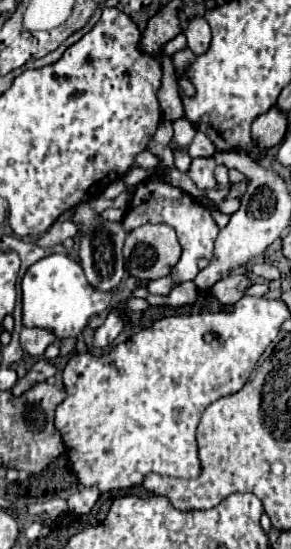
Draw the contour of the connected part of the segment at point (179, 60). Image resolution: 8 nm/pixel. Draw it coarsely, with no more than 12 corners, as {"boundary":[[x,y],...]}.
{"boundary":[[189,47],[173,55],[175,69],[185,69],[193,61]]}

